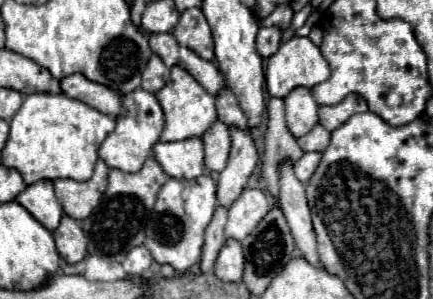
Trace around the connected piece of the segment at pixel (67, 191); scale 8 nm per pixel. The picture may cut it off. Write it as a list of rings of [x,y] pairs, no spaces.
[[[97,160],[95,174],[85,182],[77,182],[71,178],[55,180],[55,194],[65,214],[75,220],[87,218],[99,204],[103,192],[107,190],[107,174],[107,164],[103,160]]]

